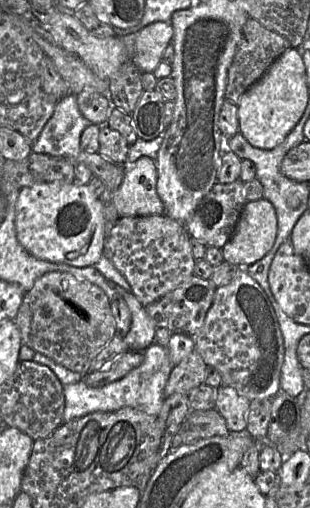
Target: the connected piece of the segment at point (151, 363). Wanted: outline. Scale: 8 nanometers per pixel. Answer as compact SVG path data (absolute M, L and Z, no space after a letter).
M151 344L143 351L142 364L130 371L120 380L102 387L89 387L80 380L74 384L63 385L65 407L63 422L85 416L93 412L113 412L124 407L139 409L149 415L158 416L164 402L164 388L173 368L168 347Z

